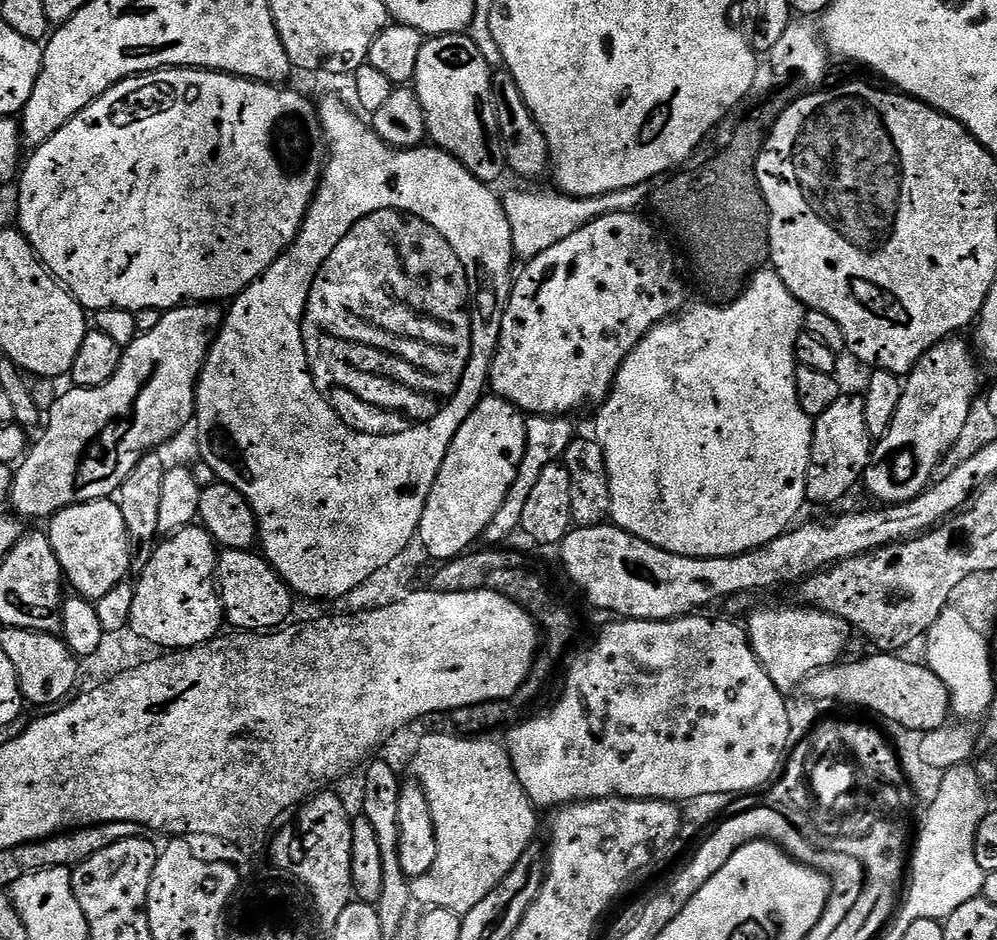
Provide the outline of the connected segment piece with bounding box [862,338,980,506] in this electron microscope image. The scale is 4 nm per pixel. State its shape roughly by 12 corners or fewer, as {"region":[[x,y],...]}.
{"region":[[960,339],[929,348],[862,477],[910,502],[959,442],[980,388]]}

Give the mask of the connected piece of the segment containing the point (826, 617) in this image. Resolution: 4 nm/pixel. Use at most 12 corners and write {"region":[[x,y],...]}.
{"region":[[788,604],[747,617],[758,662],[785,696],[841,659],[850,626]]}

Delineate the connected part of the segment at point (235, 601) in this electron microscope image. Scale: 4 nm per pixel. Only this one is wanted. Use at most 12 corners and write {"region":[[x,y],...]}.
{"region":[[256,550],[221,551],[214,577],[241,632],[287,625],[288,583]]}

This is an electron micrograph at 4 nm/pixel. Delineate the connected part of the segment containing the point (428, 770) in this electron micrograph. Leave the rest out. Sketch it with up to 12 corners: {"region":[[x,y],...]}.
{"region":[[426,737],[438,855],[412,898],[462,918],[537,839],[508,749]]}

